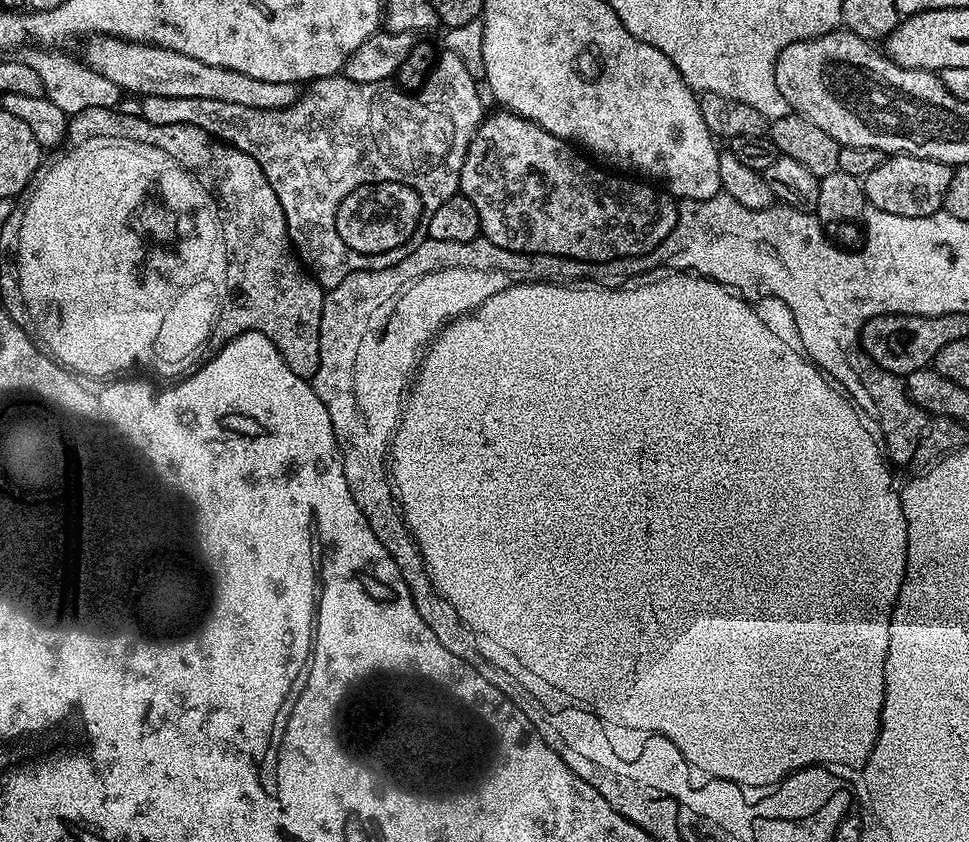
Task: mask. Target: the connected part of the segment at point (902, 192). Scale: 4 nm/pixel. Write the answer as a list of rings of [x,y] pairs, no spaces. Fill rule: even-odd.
[[[892,154],[882,162],[882,166],[878,166],[878,170],[870,170],[870,174],[862,178],[864,199],[871,207],[886,210],[886,214],[922,218],[943,209],[952,174],[953,169],[949,165],[937,160]]]

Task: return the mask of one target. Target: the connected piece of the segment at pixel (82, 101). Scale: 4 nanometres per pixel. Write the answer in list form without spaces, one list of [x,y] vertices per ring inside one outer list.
[[[24,45],[17,48],[12,54],[13,60],[25,63],[31,66],[39,75],[41,75],[45,96],[50,101],[57,104],[61,110],[73,116],[88,109],[88,107],[104,107],[115,109],[123,99],[124,93],[112,82],[110,78],[105,78],[98,74],[88,65],[82,63],[79,59],[74,60],[66,55],[65,51],[59,49],[41,48],[39,45]]]

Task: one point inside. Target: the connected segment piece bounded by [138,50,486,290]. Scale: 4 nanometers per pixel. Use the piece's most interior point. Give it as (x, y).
(342, 136)

